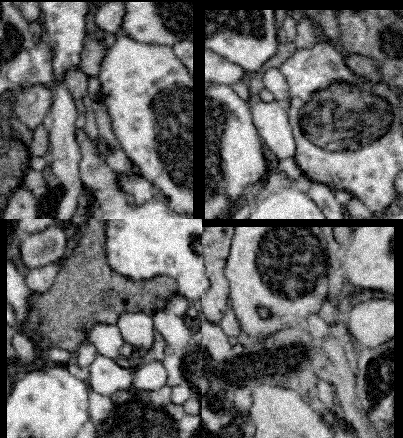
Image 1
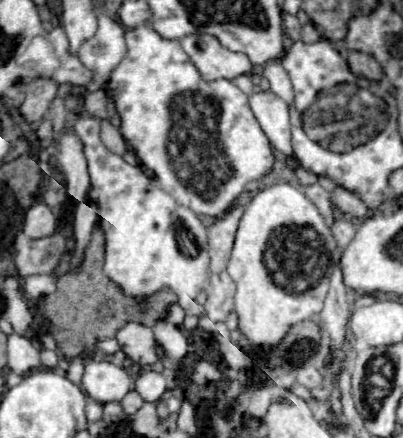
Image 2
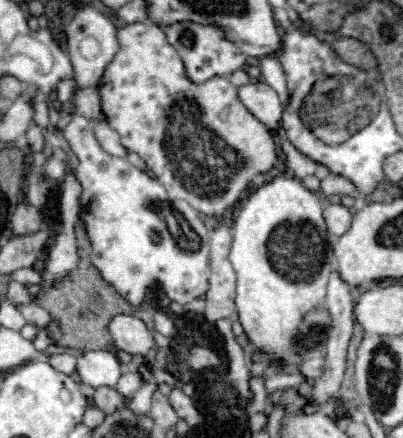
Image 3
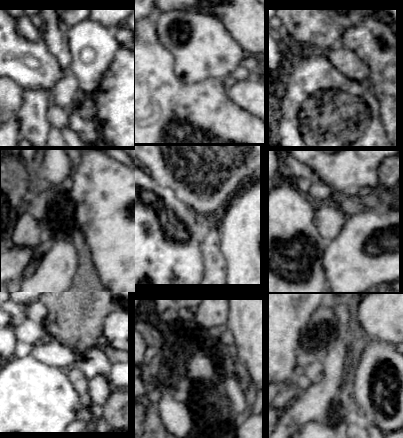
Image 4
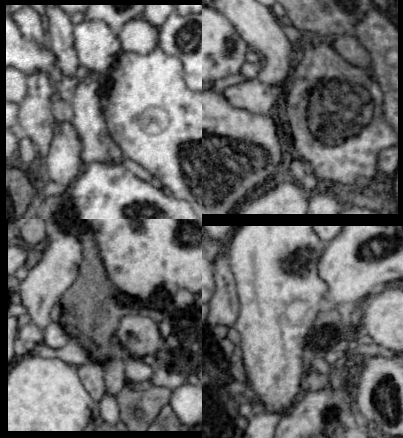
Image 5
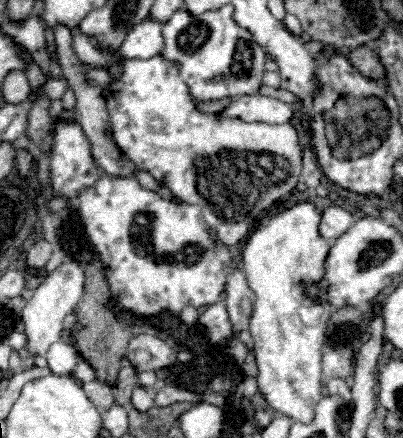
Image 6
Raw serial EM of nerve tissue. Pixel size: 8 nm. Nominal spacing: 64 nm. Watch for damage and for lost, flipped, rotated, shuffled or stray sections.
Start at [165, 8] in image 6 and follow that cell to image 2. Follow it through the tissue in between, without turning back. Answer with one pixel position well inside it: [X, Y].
[133, 14]

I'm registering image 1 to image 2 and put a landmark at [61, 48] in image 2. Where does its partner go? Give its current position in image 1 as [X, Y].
[48, 56]

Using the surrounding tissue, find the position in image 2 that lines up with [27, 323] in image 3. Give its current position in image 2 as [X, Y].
[36, 331]

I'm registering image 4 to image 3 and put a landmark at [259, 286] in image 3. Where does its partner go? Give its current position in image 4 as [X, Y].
[249, 277]

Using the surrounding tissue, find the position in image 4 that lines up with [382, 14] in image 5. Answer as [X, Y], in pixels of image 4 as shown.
[380, 28]

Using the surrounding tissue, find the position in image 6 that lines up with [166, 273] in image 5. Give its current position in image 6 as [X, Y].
[172, 289]

